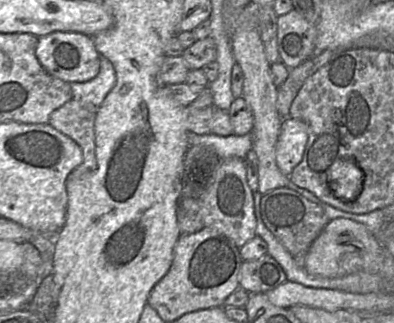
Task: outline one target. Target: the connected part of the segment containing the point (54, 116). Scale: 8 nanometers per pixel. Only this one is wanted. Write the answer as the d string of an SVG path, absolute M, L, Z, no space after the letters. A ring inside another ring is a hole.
M71 99L50 115L48 124L71 138L82 150L83 162L69 178L88 178L96 169L95 121L98 109Z

